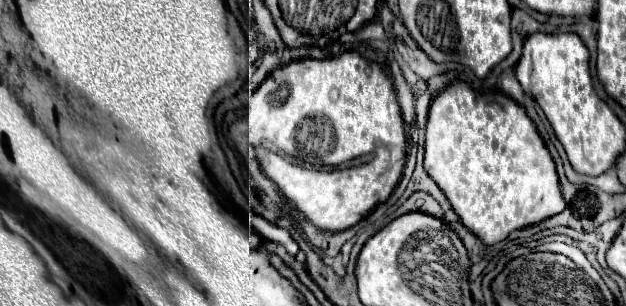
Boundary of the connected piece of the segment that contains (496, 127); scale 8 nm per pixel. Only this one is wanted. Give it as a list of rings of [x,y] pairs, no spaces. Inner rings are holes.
[[[454,82],[444,88],[430,106],[424,148],[424,170],[446,194],[462,224],[472,230],[486,246],[502,242],[512,230],[526,228],[554,216],[566,206],[554,160],[544,146],[534,122],[528,118],[522,106],[502,92],[480,94],[464,82]]]

